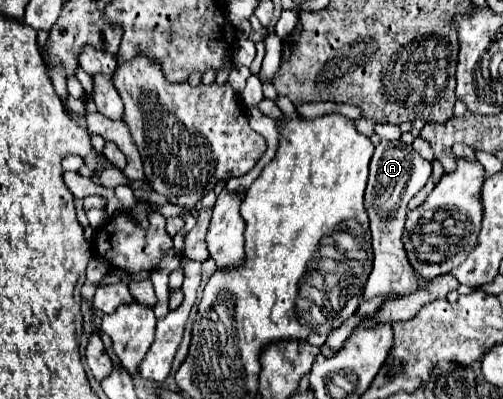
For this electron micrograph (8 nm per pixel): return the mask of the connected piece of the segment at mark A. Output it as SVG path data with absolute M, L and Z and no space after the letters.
M381 141L375 147L375 153L371 157L371 167L369 167L369 181L367 181L367 191L365 191L365 209L369 215L369 229L373 235L373 271L365 283L363 299L375 299L375 297L387 297L387 295L397 295L405 297L413 291L417 291L417 277L415 269L411 267L407 253L403 249L403 231L405 231L405 221L407 221L407 203L423 189L427 179L431 177L431 163L419 157L419 153L411 145L403 145L401 141Z

